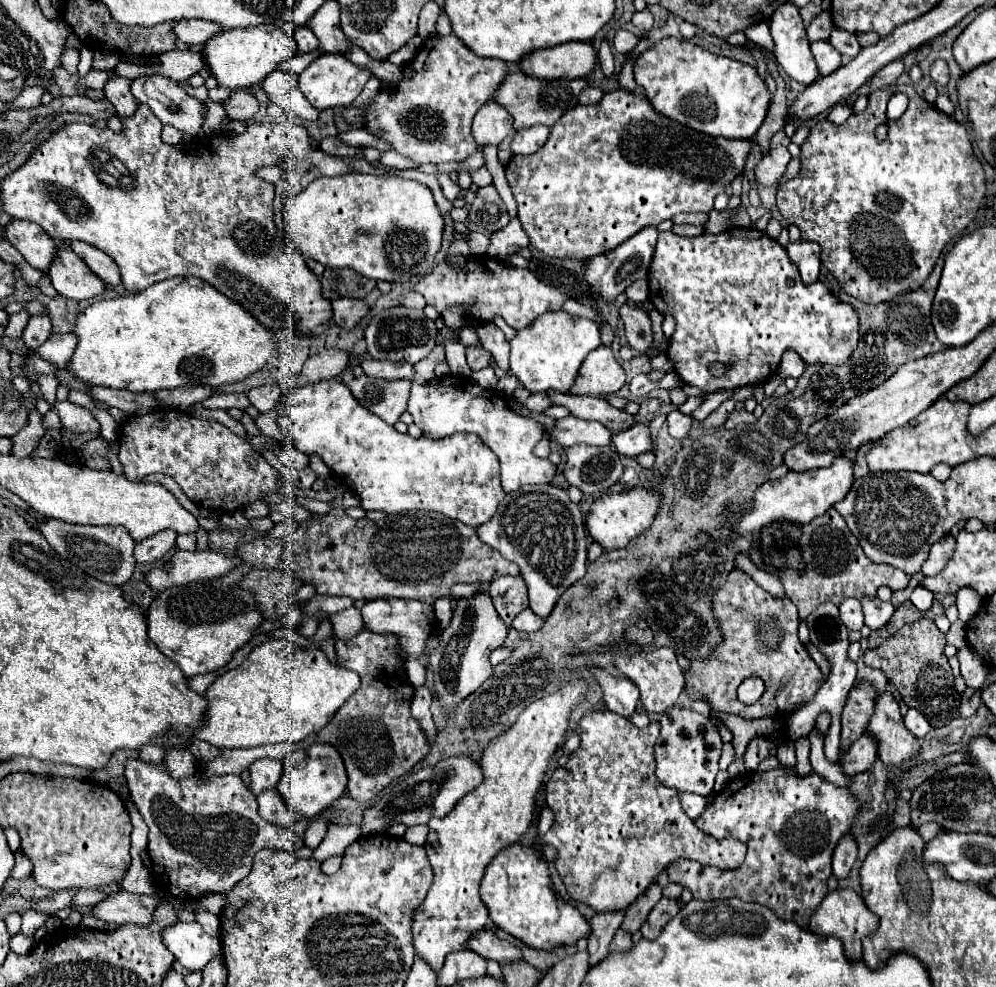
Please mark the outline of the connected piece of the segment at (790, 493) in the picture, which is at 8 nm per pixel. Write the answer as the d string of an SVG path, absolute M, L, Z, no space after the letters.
M844 455L836 457L830 467L810 469L804 473L792 471L786 477L772 479L766 485L762 485L762 489L758 489L752 509L742 515L740 523L736 525L736 531L738 533L754 533L754 531L762 529L762 525L768 525L778 519L810 523L814 517L822 515L830 507L834 507L834 503L842 501L846 497L846 493L850 491L852 483L854 483L854 461Z

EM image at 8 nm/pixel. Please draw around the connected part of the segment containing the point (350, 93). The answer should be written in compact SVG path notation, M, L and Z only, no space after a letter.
M324 53L308 69L304 69L300 73L298 87L300 87L302 95L310 101L312 107L316 107L318 111L324 111L324 109L334 109L334 107L350 107L370 77L372 75L368 69L360 69L350 59Z

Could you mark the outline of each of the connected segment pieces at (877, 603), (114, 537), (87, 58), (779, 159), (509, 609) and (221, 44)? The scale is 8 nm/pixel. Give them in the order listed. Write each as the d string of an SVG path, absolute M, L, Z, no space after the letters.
M864 597L862 599L862 609L864 609L864 617L866 617L866 625L874 631L884 627L892 613L896 611L896 607L890 601L880 601L878 597Z
M46 519L40 521L36 527L50 547L60 553L70 563L78 565L82 571L90 573L92 577L98 577L100 581L112 583L112 585L124 585L132 573L134 573L134 545L136 541L130 537L130 533L124 527L90 527L90 525L72 525L62 523L58 519Z
M84 45L82 49L80 49L80 63L78 63L78 75L80 77L84 77L88 71L90 71L90 67L92 67L92 51Z
M786 147L770 149L770 153L764 155L754 169L756 181L760 185L776 185L780 181L780 177L784 175L788 161L790 161L790 153Z
M498 577L490 583L488 593L506 625L512 625L514 617L528 607L528 589L522 577Z
M258 25L258 27L240 27L222 31L218 37L212 37L206 43L204 57L208 61L210 73L218 79L220 87L242 89L260 85L268 73L276 71L280 63L298 53L298 45L294 35L274 27L274 25Z

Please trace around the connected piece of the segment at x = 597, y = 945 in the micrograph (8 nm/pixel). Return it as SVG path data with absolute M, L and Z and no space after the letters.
M602 913L590 921L590 925L592 925L592 933L588 937L590 967L604 961L604 957L608 955L608 945L622 923L622 917L624 917L624 913Z

